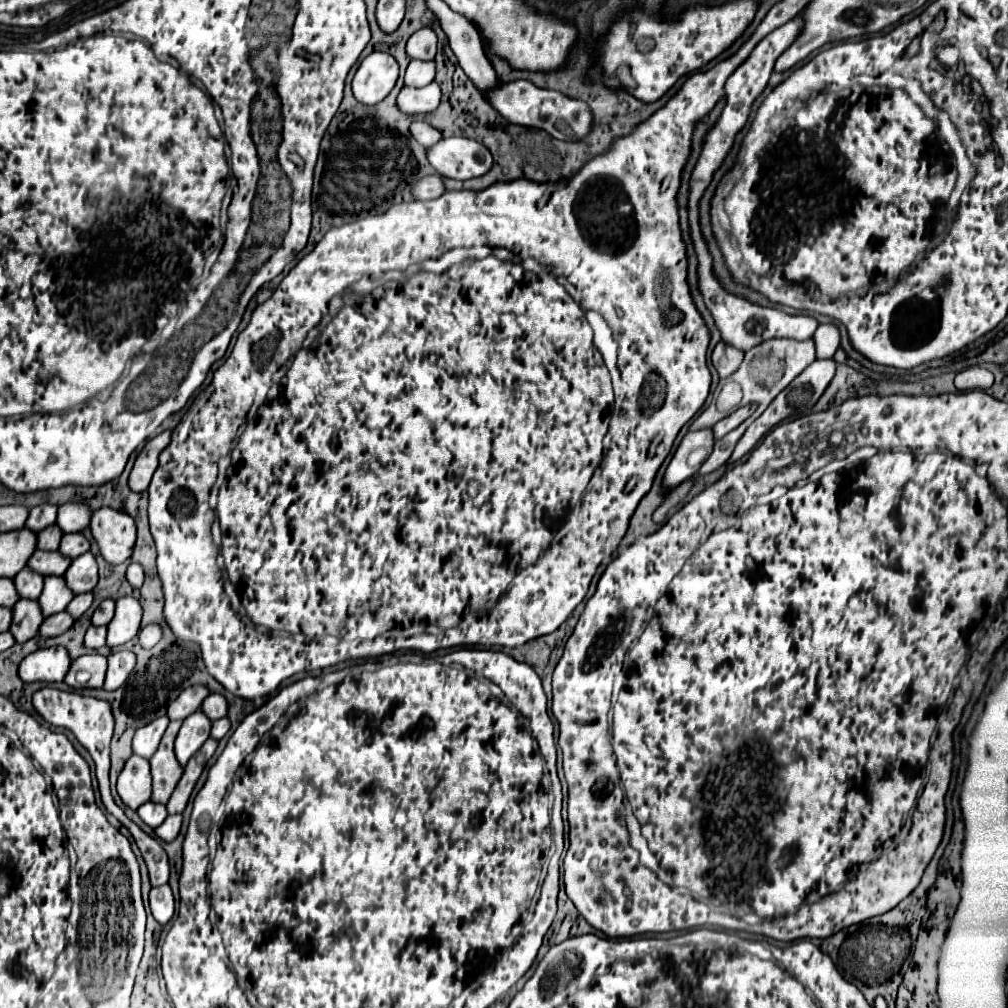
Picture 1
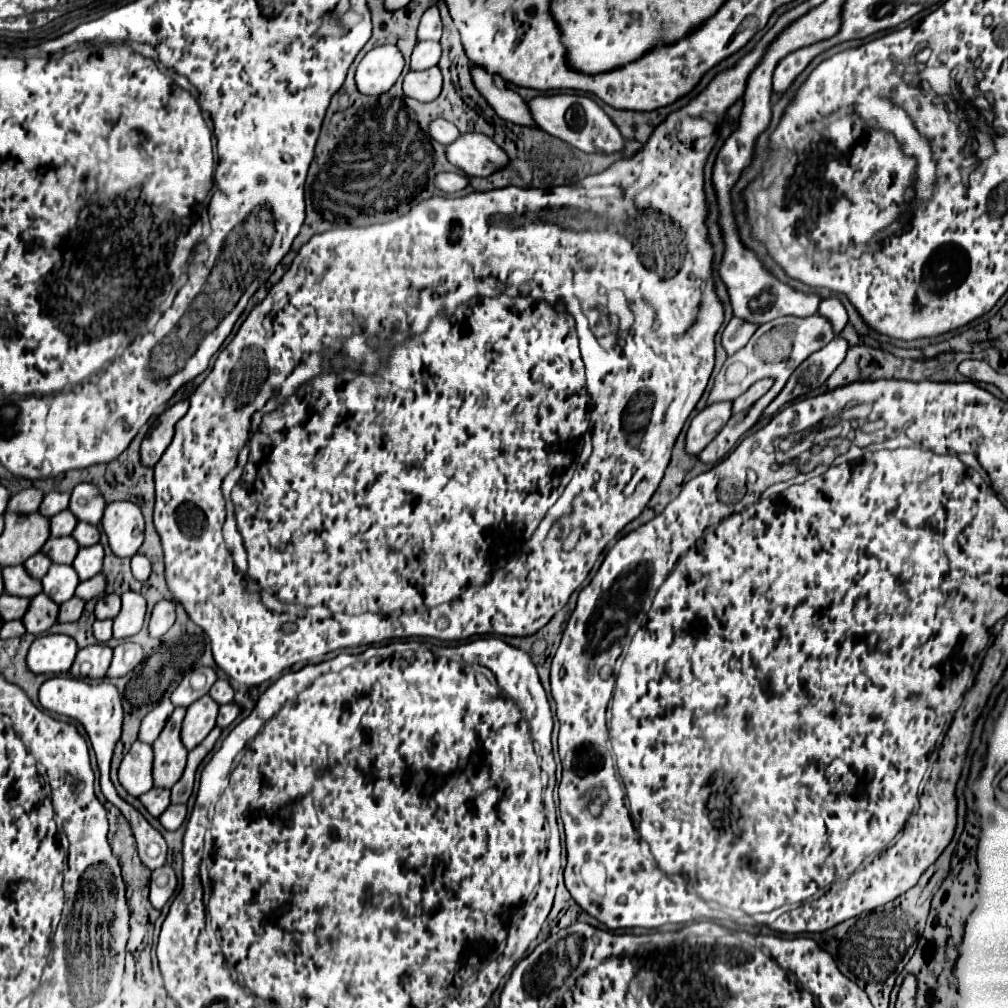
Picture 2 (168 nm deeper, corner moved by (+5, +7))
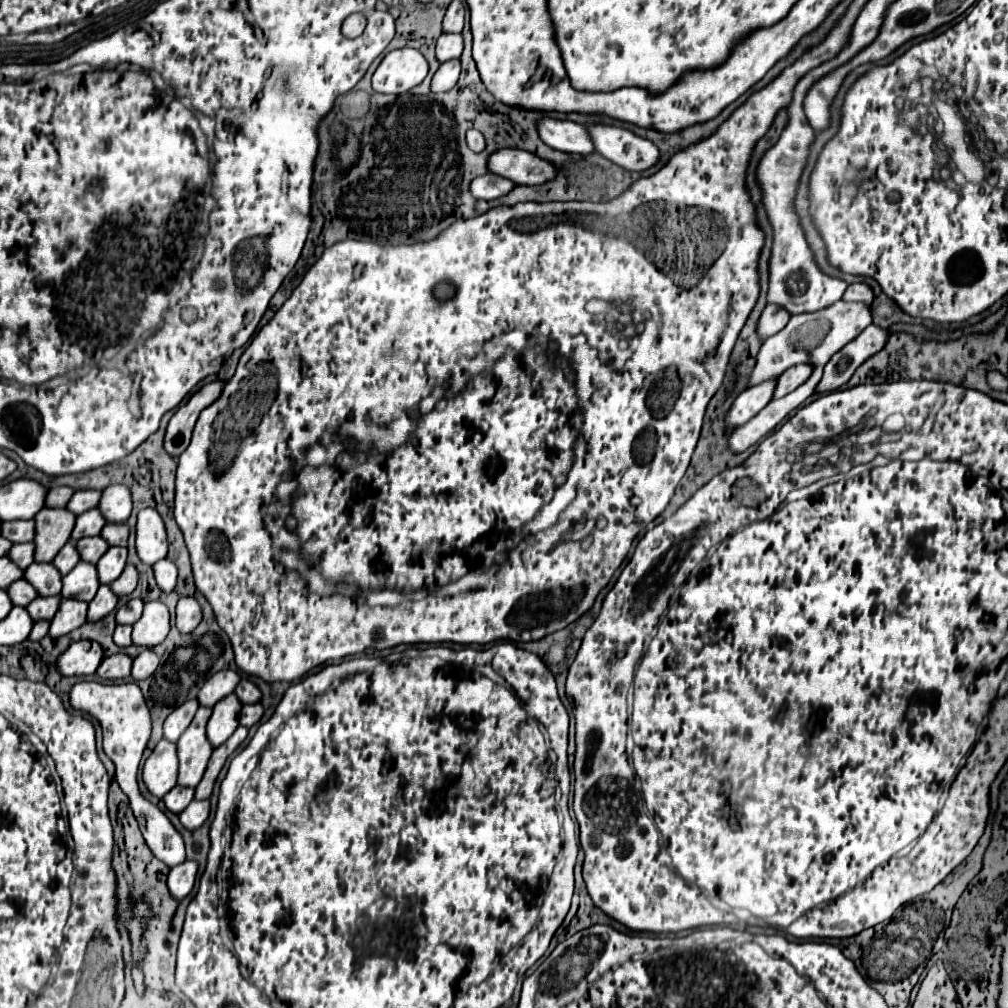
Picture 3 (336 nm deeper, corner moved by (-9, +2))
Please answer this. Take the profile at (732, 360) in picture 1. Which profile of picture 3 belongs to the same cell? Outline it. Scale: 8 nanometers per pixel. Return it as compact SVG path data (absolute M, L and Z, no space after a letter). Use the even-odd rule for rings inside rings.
M768 303L762 317L760 317L760 321L758 321L760 339L776 335L780 329L786 327L788 319L790 319L788 311L782 311L782 307L774 307L774 303Z

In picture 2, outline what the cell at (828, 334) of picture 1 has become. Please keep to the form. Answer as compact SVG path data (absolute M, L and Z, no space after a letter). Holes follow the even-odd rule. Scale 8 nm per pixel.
M836 298L822 300L822 302L820 302L820 310L818 310L818 312L820 312L820 314L824 314L824 318L828 318L828 322L830 322L830 326L832 326L834 334L840 334L840 332L842 332L842 328L846 326L846 322L848 322L846 310L844 310L844 306L840 304L840 300L836 300Z

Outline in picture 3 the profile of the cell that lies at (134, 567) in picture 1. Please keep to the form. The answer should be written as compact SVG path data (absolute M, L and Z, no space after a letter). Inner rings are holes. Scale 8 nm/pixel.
M162 559L154 565L154 575L156 575L158 587L164 593L170 593L176 587L176 581L178 581L178 567L170 559Z

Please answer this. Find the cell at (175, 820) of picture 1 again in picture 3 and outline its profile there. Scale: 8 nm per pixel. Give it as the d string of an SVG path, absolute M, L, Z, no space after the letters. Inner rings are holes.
M192 801L182 813L180 821L186 829L198 829L210 815L210 801Z

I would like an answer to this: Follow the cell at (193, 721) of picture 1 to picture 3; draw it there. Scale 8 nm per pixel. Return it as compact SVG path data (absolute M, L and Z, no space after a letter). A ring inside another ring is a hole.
M234 693L214 705L212 717L208 721L208 739L214 747L220 747L230 739L230 735L238 727L240 709L242 709L242 703Z

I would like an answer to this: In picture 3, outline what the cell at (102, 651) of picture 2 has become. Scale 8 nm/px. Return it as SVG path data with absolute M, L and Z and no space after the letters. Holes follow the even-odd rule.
M118 653L118 655L106 657L96 673L102 679L128 679L130 669L132 669L132 657Z

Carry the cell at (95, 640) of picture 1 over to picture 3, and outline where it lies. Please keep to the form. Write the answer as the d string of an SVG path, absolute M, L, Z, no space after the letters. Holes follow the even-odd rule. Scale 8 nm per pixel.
M118 625L116 631L114 631L114 643L116 643L118 647L128 647L128 645L132 645L130 633L132 633L132 627L130 627L130 625Z

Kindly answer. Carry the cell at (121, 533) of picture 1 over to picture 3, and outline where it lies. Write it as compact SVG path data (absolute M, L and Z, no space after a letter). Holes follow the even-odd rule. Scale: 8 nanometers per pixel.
M142 509L138 513L136 525L136 549L140 559L146 565L154 565L156 561L168 555L168 541L166 541L166 527L158 511Z

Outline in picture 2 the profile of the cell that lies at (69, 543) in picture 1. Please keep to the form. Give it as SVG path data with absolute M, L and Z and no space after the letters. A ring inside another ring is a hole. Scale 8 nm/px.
M78 522L76 524L76 530L72 532L72 538L76 538L76 542L80 546L92 546L100 540L100 532L96 526L92 524L86 524L86 522Z

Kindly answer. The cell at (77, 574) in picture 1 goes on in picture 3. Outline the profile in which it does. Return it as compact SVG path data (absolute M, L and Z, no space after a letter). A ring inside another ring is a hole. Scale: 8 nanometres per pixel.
M110 547L102 559L98 561L98 579L100 583L110 585L112 581L116 581L120 577L120 573L124 571L126 565L126 557L128 557L128 549L126 547Z

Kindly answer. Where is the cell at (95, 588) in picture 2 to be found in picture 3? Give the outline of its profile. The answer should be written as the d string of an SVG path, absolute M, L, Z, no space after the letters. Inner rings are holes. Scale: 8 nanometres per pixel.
M126 565L126 569L122 571L122 575L114 583L110 583L112 591L118 597L128 597L136 589L136 585L138 585L138 571L136 571L134 565Z

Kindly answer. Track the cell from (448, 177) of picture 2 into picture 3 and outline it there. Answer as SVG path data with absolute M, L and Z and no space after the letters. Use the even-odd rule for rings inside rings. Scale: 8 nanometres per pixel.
M486 173L482 177L476 177L470 183L472 195L476 199L486 199L486 201L508 195L514 187L516 187L516 183L510 183L508 179L502 179L500 175L494 175L494 173Z

